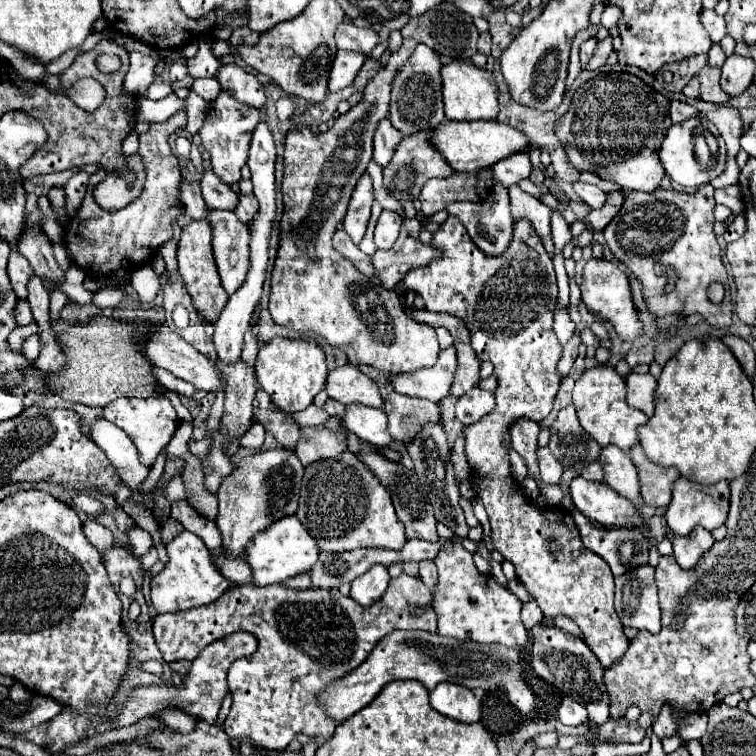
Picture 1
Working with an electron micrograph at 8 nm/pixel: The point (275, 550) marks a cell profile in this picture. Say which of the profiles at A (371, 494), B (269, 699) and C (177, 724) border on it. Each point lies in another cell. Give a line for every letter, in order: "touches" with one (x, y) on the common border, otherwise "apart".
A: touches (316, 542)
B: touches (267, 585)
C: apart

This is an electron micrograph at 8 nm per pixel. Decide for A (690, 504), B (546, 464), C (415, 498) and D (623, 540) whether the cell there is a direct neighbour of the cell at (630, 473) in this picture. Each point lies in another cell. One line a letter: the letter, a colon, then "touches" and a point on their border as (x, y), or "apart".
A: apart
B: apart
C: apart
D: apart

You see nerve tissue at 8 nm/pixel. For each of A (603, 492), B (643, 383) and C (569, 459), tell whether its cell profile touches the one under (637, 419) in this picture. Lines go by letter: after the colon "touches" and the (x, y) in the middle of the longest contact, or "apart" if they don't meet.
A: apart
B: touches (630, 404)
C: touches (584, 430)

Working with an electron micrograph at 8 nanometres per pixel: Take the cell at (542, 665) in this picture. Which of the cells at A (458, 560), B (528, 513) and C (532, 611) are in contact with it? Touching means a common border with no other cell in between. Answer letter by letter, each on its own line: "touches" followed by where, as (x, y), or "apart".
A: touches (530, 640)
B: touches (594, 654)
C: touches (536, 624)

